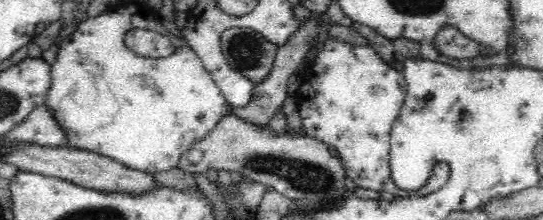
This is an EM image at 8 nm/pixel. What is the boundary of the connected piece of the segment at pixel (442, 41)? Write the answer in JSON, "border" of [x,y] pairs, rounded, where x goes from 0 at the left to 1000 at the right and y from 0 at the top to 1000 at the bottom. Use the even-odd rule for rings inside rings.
{"border":[[[820,118],[808,136],[801,177],[801,214],[808,241],[827,255],[831,268],[897,264],[897,255],[908,255],[908,236],[912,236],[890,218],[882,191],[856,168],[836,118]]]}

